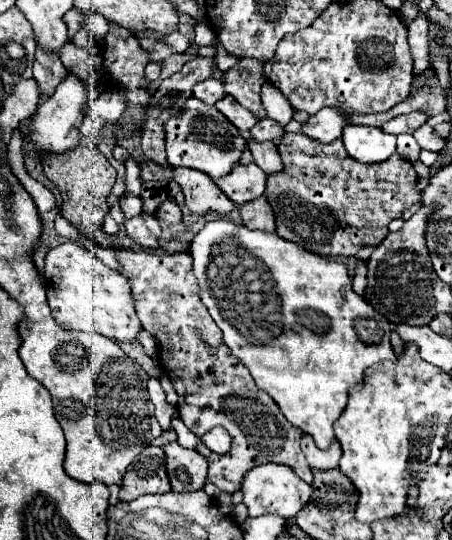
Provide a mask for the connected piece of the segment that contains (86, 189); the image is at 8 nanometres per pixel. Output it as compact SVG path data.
M77 145L73 151L63 155L47 155L43 161L43 171L61 191L61 215L83 235L93 239L95 231L103 227L103 219L109 213L107 197L115 183L115 169L97 149Z

